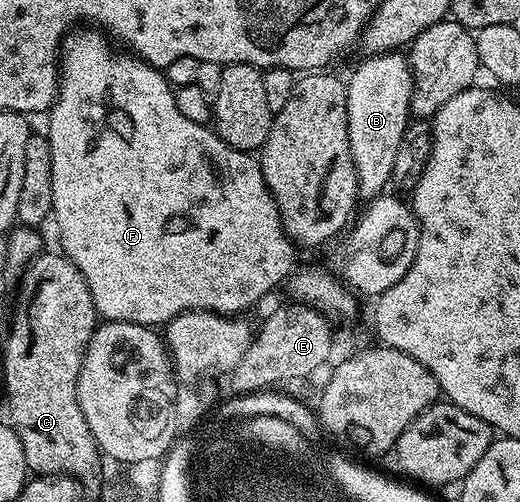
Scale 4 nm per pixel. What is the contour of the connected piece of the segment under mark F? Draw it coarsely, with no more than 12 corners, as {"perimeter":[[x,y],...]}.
{"perimeter":[[66,35],[52,222],[107,322],[296,269],[253,153]]}

